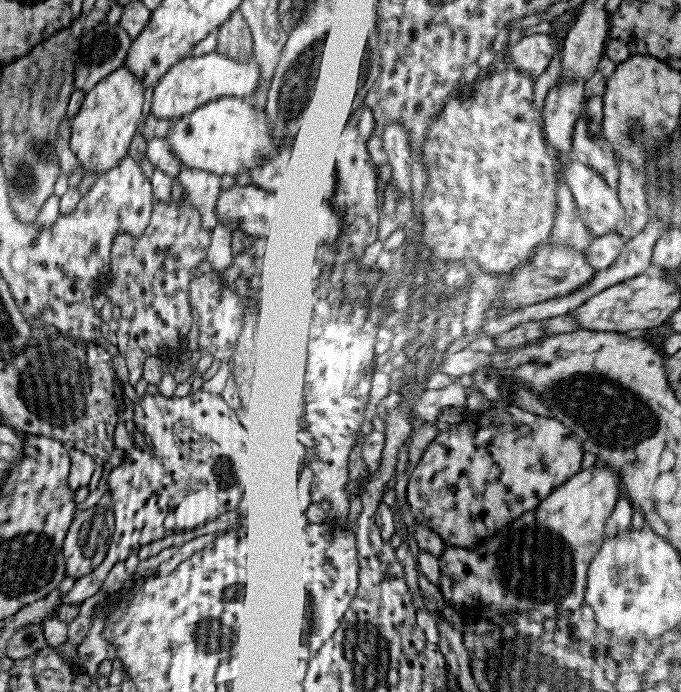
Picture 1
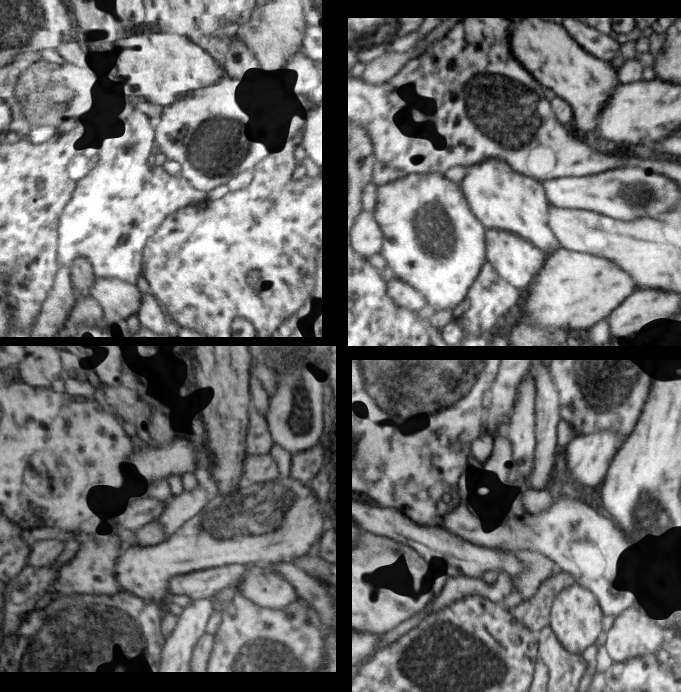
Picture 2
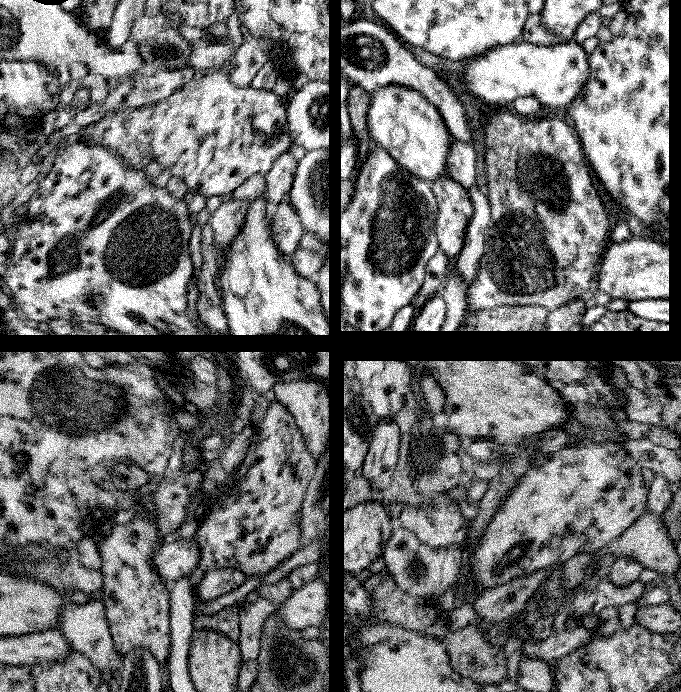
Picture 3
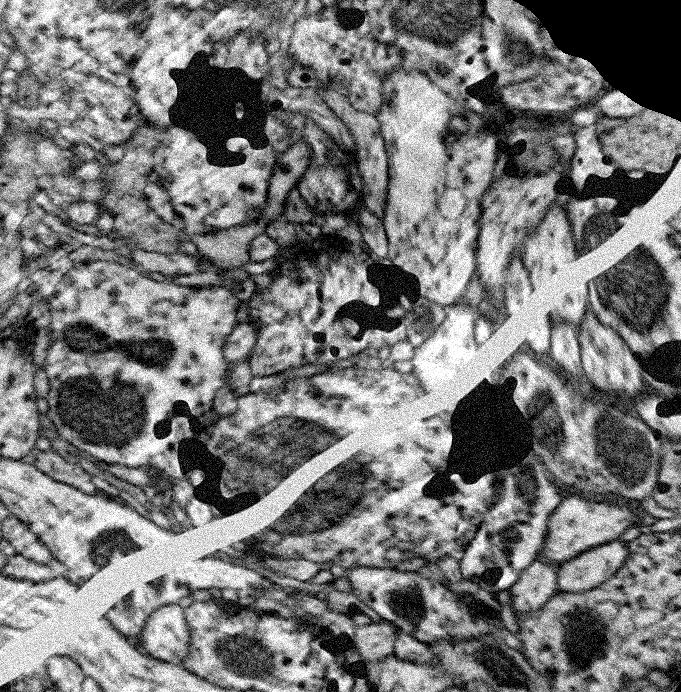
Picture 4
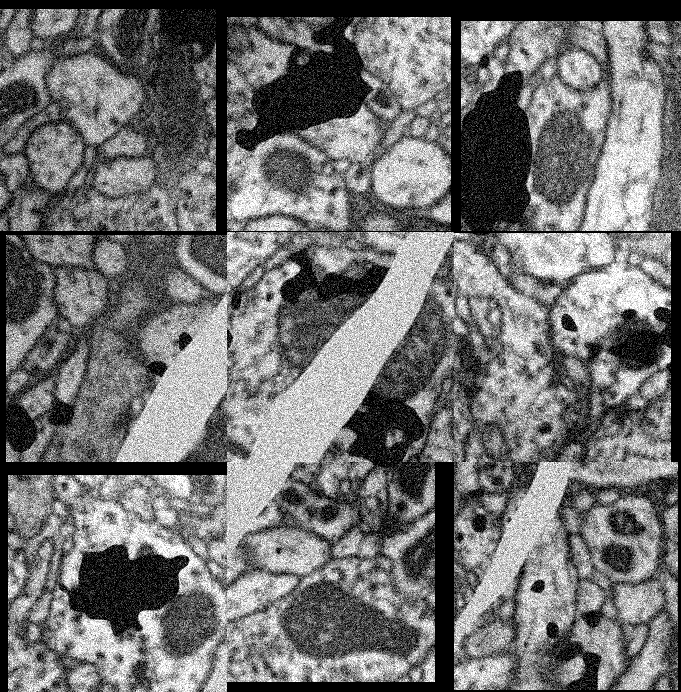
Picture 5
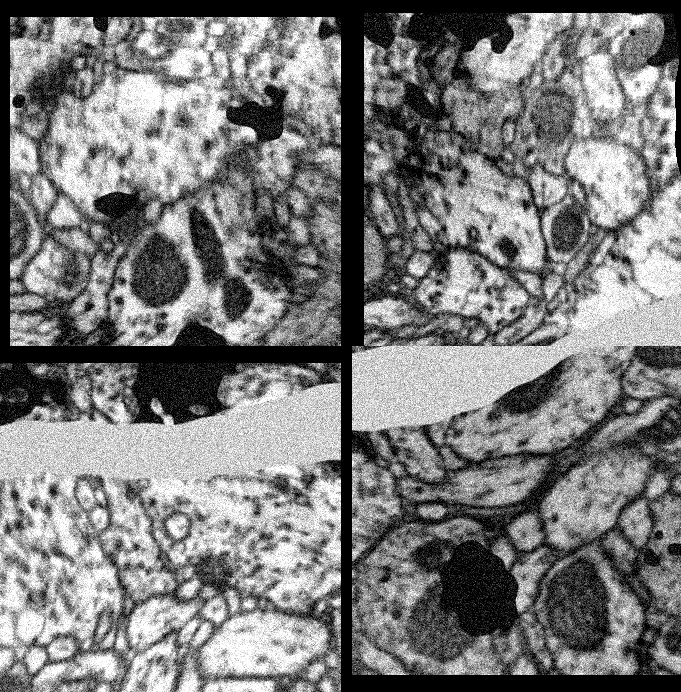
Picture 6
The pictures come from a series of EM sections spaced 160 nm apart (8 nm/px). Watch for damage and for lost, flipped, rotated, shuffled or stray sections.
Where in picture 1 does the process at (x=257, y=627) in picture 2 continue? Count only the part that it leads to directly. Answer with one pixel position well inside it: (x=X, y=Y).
(x=50, y=278)

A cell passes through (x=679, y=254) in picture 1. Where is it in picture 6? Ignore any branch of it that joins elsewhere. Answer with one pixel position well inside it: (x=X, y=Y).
(x=635, y=519)

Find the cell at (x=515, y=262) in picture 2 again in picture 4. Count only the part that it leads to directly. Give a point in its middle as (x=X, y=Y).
(x=601, y=355)

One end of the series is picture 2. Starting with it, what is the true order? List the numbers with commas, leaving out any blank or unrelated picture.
2, 5, 4, 3, 6, 1

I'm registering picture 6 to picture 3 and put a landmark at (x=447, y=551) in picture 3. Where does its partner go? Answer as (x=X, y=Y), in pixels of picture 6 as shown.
(x=541, y=218)

